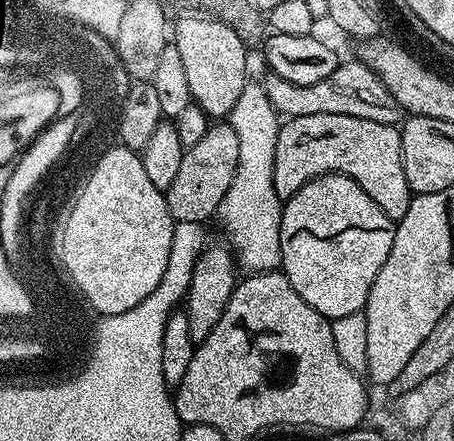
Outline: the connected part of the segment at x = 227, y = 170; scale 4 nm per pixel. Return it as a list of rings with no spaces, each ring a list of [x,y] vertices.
[[[226,121],[213,122],[206,137],[202,137],[198,145],[185,150],[182,165],[166,193],[173,220],[176,223],[207,224],[207,219],[219,212],[222,197],[226,197],[226,189],[230,189],[237,169],[238,133],[234,133],[234,129]]]

